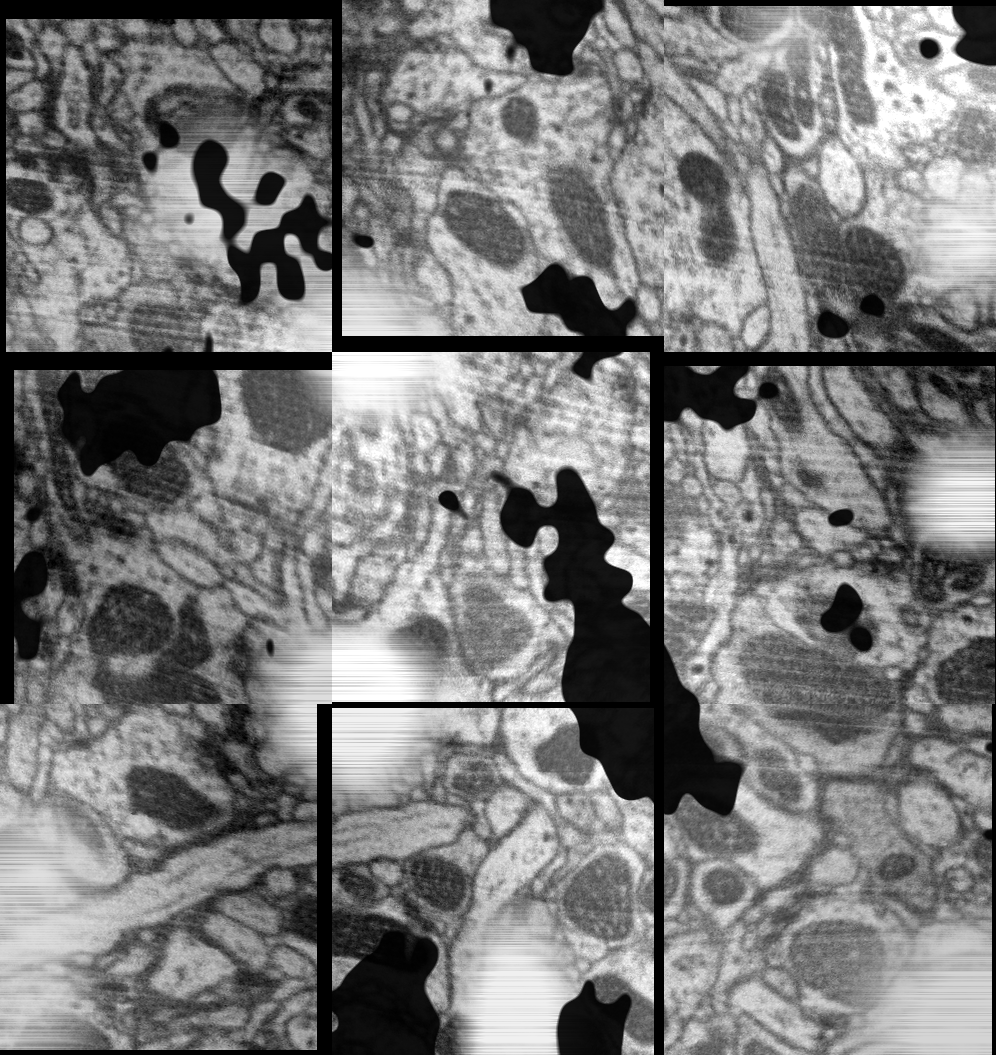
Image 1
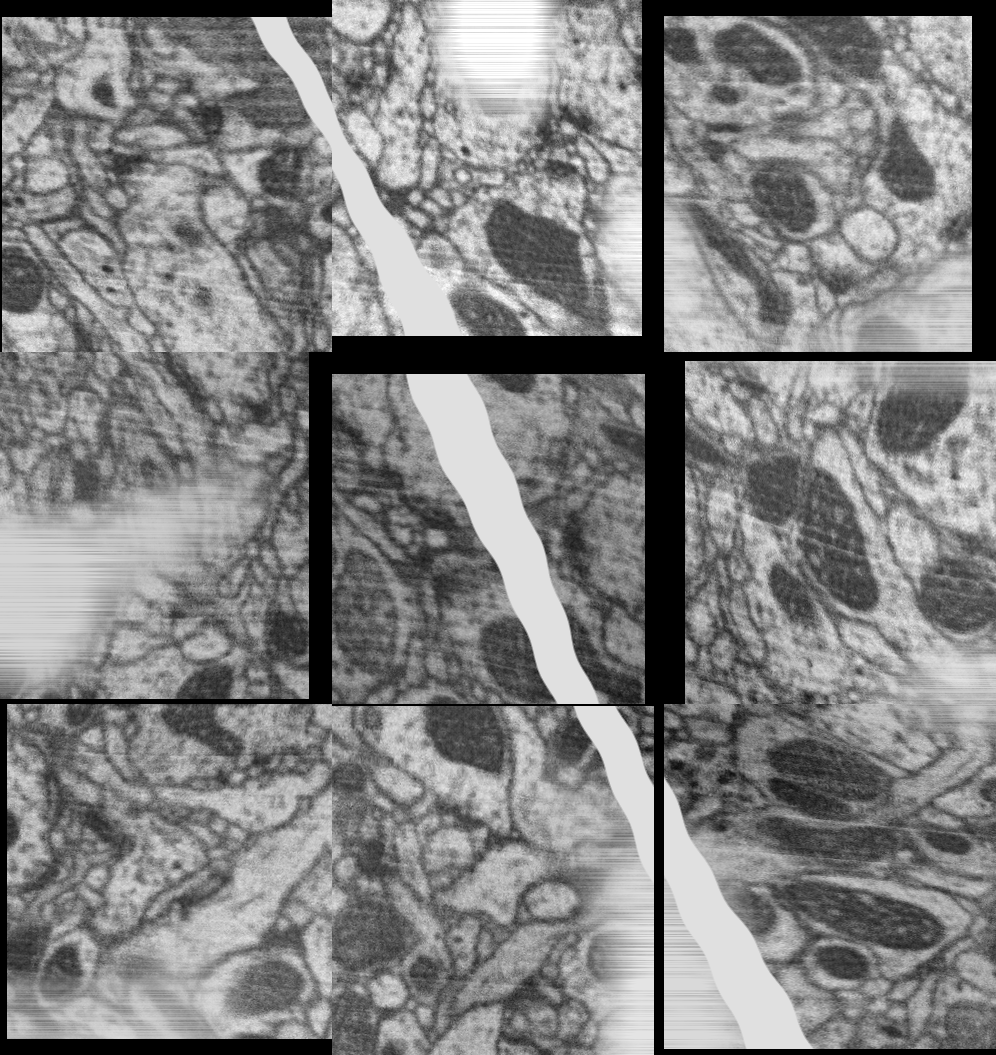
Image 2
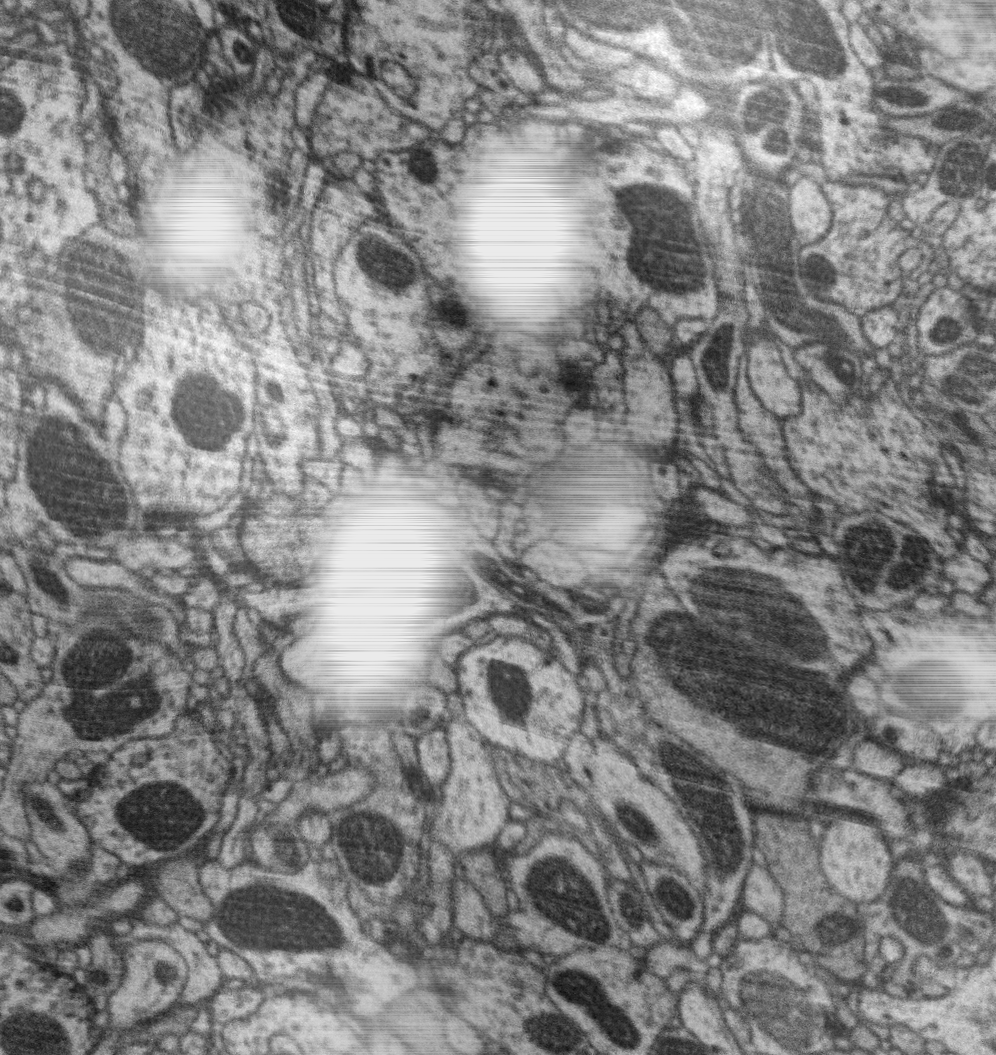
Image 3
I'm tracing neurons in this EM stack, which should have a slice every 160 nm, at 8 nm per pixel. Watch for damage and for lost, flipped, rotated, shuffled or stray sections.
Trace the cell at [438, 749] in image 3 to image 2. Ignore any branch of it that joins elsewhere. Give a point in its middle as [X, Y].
[545, 901]

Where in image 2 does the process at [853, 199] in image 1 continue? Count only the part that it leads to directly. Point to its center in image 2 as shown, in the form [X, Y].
[867, 230]

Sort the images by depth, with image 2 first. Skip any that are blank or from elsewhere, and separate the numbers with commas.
2, 1, 3

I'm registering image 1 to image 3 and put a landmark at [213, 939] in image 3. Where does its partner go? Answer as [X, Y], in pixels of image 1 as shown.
[268, 940]

